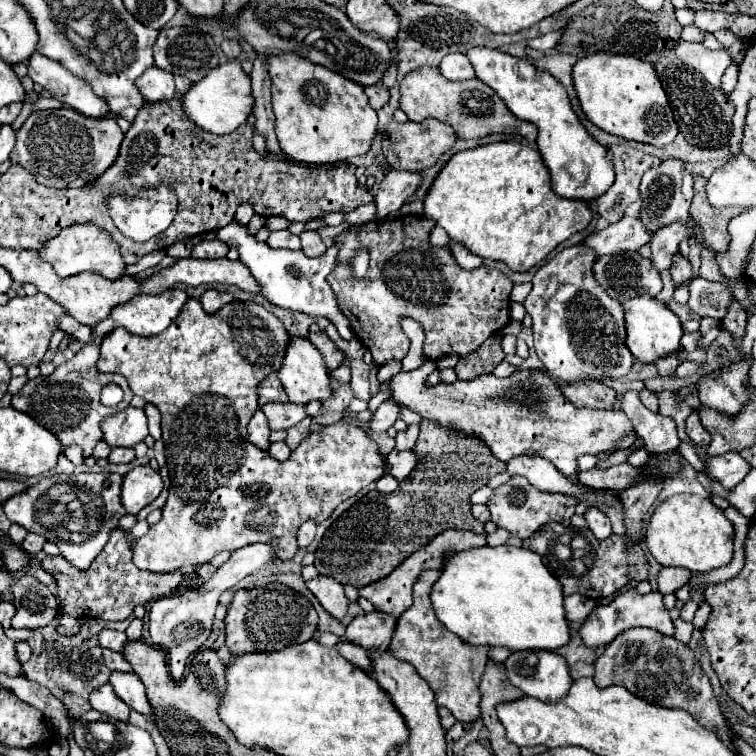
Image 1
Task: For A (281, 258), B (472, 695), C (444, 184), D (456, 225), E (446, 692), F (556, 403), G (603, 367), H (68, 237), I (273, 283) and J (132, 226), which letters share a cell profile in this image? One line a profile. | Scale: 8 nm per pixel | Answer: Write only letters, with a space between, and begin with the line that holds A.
A I
B E
C D
F
G
H
J

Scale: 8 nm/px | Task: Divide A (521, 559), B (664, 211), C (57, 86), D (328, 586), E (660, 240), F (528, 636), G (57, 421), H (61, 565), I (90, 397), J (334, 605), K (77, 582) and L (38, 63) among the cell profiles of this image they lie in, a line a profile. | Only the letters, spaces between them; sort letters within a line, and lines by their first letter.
A F
B
C L
D J
E
G I
H K

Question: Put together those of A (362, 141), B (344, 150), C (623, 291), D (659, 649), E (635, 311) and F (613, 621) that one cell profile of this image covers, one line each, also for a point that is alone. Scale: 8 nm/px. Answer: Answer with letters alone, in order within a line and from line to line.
A B
C
D
E
F

